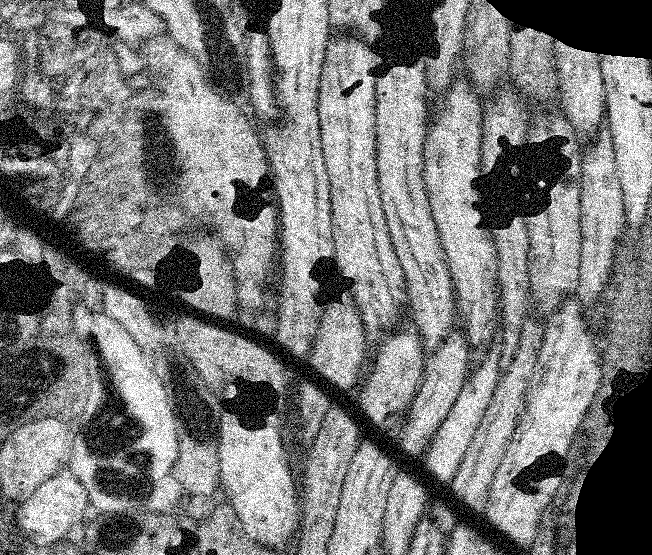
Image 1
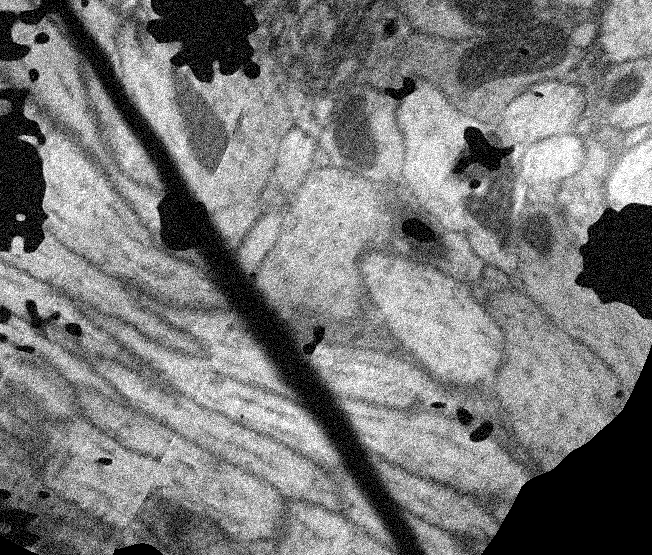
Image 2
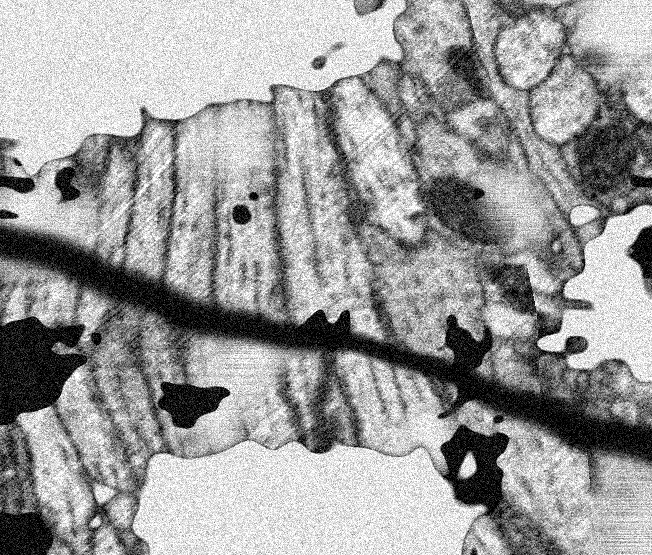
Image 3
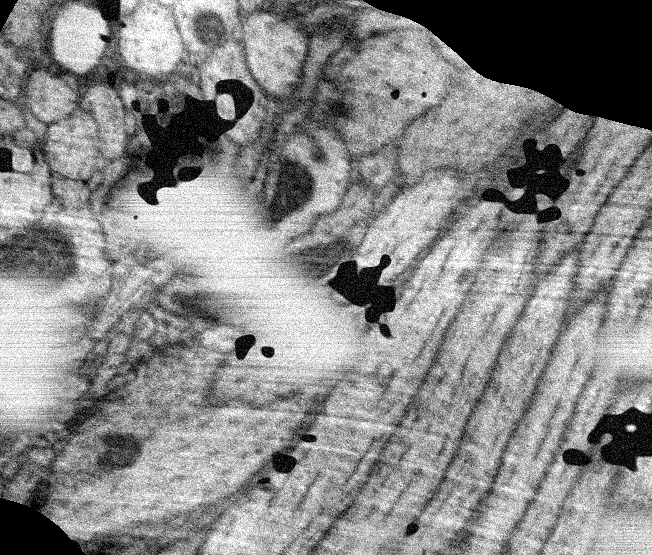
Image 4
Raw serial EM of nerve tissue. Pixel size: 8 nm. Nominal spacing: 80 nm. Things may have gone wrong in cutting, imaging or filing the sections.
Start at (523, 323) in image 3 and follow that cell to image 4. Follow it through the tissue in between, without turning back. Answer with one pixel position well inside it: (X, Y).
(223, 338)

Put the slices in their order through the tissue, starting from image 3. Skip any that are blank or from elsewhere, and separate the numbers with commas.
3, 4, 1, 2

